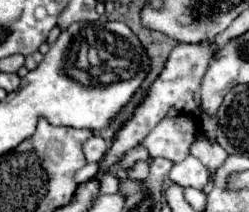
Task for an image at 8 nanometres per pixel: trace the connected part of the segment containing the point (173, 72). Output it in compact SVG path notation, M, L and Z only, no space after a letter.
M196 43L196 45L176 45L174 51L168 57L168 63L164 67L164 71L160 73L160 77L152 83L148 97L142 101L140 107L136 107L132 119L122 127L122 131L116 135L110 151L104 155L102 159L102 169L98 173L98 177L104 173L104 169L112 163L118 163L122 155L126 155L130 149L134 149L170 111L170 107L178 109L180 113L188 113L194 115L198 111L198 107L194 107L194 93L200 87L200 81L204 77L204 69L208 67L208 61L212 61L214 57L214 47L210 43Z

